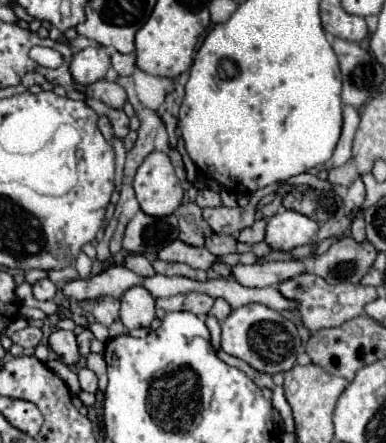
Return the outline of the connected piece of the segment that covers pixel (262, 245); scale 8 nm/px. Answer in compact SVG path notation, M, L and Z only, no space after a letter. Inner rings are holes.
M258 242L256 246L238 244L238 252L240 252L240 254L242 254L242 252L252 252L252 254L256 254L256 256L266 256L270 250L272 250L272 248L270 248L266 242Z

